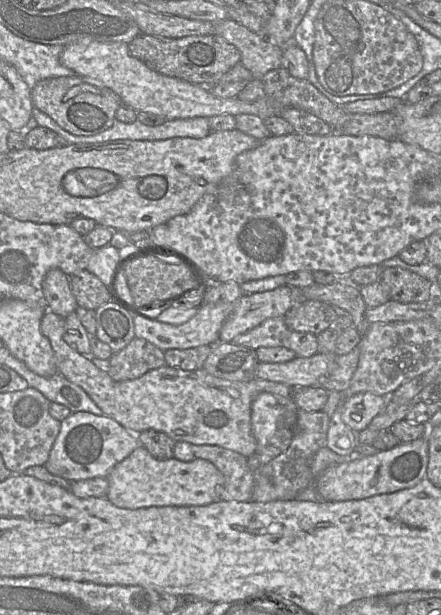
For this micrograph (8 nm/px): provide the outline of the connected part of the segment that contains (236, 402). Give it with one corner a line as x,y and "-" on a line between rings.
46,310
41,332
51,344
58,374
80,386
104,412
130,432
154,429
176,442
216,445
246,458
256,452
257,441
251,431
251,404
260,393
291,396
291,387
262,379
229,381
209,374
203,368
185,371
168,365
153,369
133,380
116,382
95,366
91,356
82,355
64,339
65,318

